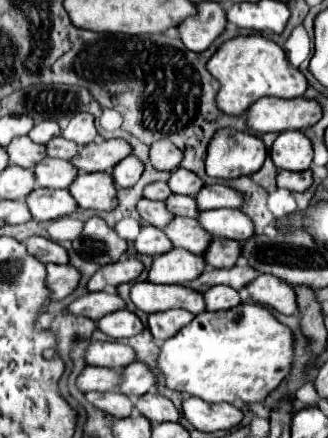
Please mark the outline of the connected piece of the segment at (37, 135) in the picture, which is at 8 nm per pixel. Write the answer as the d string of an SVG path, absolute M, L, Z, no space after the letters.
M46 120L46 122L40 122L40 124L34 126L34 130L30 132L30 140L36 142L36 144L46 144L50 138L60 136L60 134L62 134L62 130L60 130L58 122Z

